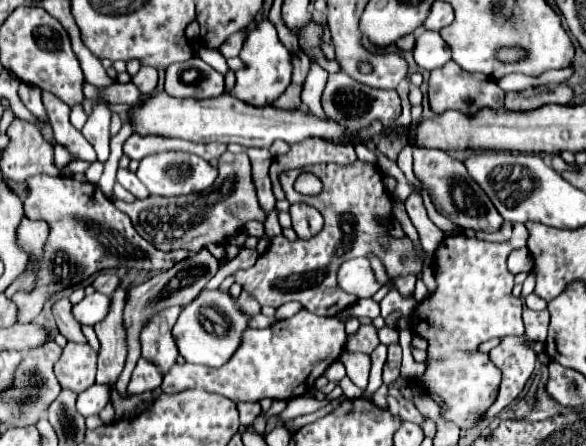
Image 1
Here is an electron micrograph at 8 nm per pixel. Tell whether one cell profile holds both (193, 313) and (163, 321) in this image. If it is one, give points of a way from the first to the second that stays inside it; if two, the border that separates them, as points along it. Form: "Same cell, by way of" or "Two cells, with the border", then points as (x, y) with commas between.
Two cells, with the border (179, 355), (178, 345), (172, 330), (183, 307)

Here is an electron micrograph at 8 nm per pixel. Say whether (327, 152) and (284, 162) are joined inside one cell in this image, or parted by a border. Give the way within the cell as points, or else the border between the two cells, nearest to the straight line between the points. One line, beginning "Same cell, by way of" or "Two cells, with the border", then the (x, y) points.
Same cell, by way of (305, 161)

